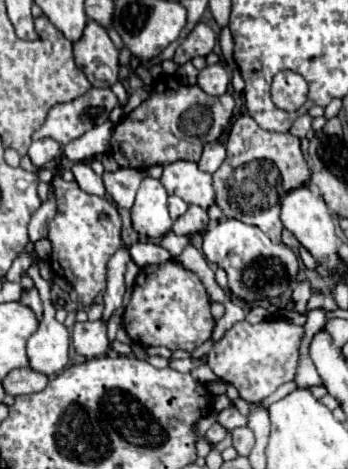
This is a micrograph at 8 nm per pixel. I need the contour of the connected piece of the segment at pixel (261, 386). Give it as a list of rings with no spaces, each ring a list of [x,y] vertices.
[[[280,317],[266,319],[256,325],[240,321],[230,331],[226,331],[222,341],[214,343],[212,351],[208,353],[208,365],[218,377],[234,383],[246,403],[258,403],[272,395],[282,383],[294,379],[302,335],[304,327],[290,325]]]

